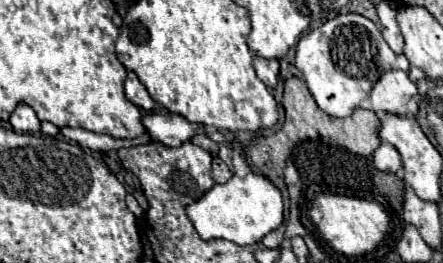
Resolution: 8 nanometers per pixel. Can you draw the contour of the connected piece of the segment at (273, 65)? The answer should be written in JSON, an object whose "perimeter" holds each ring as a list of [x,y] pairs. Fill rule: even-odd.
{"perimeter":[[[254,57],[254,69],[258,79],[268,87],[274,89],[278,83],[278,61],[276,59],[264,59],[264,57]]]}

